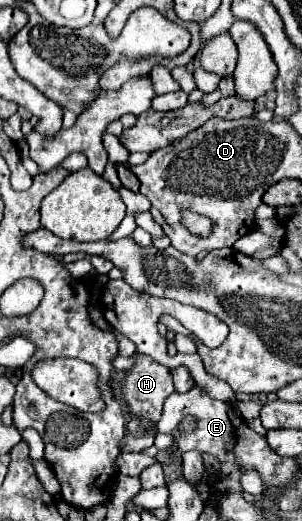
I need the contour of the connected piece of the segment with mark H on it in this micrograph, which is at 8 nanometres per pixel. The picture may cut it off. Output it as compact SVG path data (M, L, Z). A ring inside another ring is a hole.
M136 353L132 369L122 379L122 397L130 415L157 423L161 419L162 405L170 393L174 393L170 369L142 353Z

